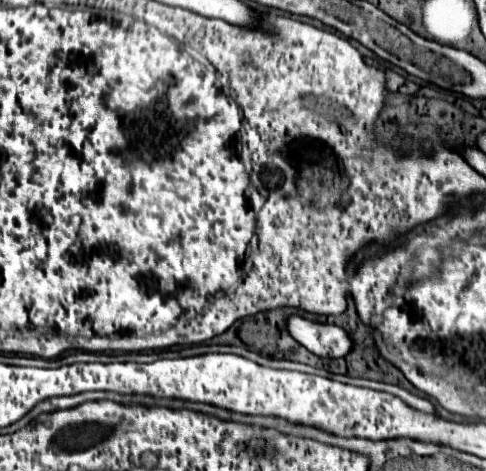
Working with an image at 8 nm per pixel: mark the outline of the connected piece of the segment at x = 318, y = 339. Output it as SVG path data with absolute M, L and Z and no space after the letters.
M300 316L288 318L288 332L312 354L322 358L344 358L354 342L344 328L336 324L318 324Z

